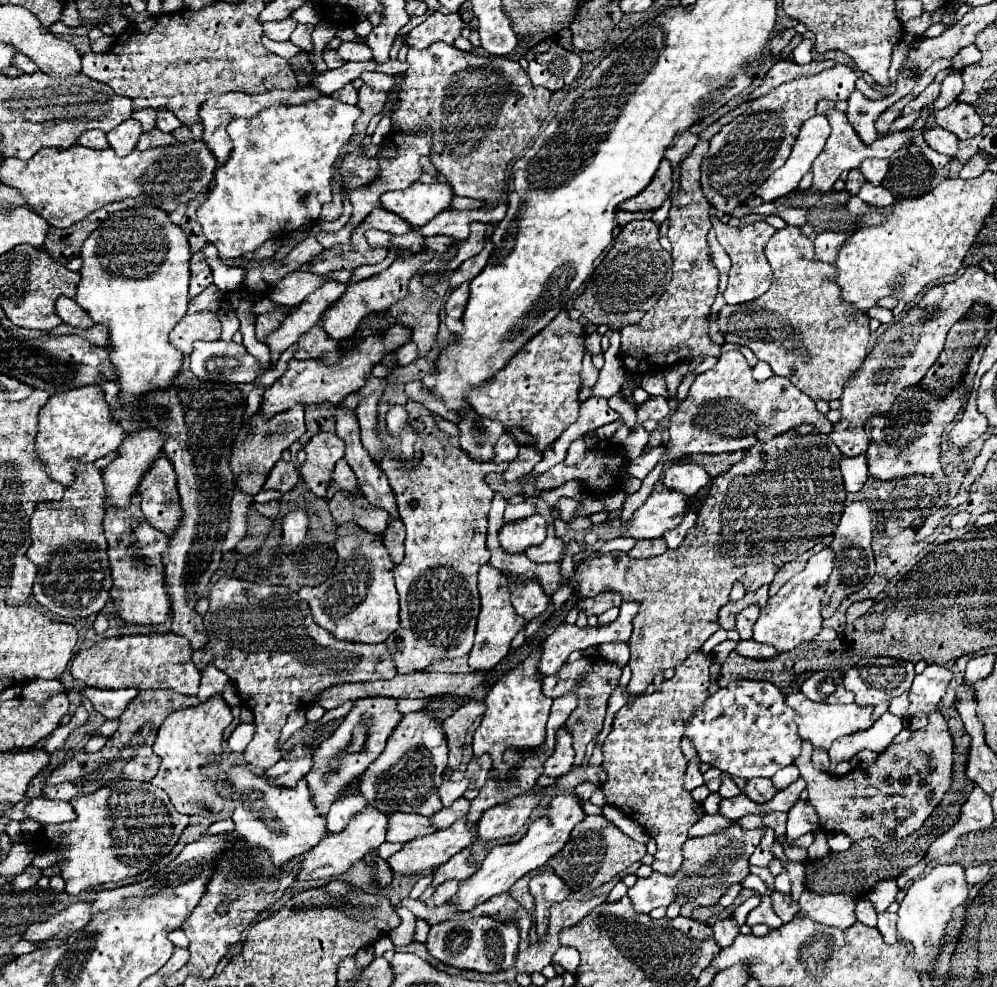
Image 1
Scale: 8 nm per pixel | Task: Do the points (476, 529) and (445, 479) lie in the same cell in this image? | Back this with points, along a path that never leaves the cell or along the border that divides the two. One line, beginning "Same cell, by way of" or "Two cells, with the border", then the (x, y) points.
Same cell, by way of (469, 521), (454, 508)

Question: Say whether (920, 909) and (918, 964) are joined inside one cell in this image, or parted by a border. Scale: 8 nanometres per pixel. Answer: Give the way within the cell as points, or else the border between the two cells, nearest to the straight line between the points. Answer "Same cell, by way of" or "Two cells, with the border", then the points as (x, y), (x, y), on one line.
Same cell, by way of (918, 937)

